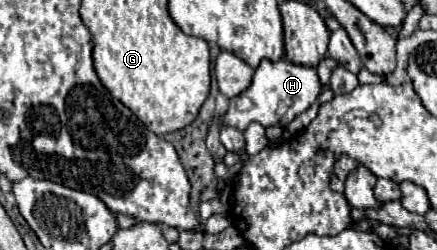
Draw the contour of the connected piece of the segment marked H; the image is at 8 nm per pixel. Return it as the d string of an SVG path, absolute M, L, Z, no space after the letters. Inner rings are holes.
M285 57L279 59L277 63L269 63L265 59L255 69L251 87L245 89L241 95L231 99L229 111L225 113L223 123L225 125L233 125L233 127L237 127L241 131L245 131L247 125L253 123L253 121L261 123L263 127L269 127L269 125L285 127L297 115L307 111L319 99L321 93L323 93L323 87L321 87L321 81L317 77L317 69L315 67L295 65L289 59L285 59ZM279 109L283 109L281 115L279 115Z

